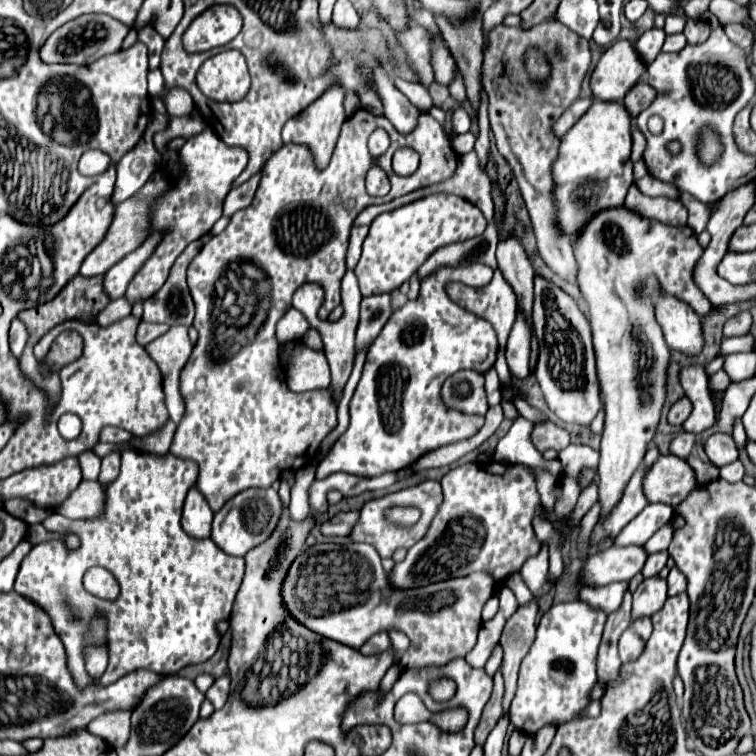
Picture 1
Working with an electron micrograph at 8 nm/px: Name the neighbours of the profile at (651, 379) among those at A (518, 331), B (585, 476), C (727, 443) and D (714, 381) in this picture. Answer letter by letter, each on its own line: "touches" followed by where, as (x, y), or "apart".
A: apart
B: touches (598, 475)
C: apart
D: apart

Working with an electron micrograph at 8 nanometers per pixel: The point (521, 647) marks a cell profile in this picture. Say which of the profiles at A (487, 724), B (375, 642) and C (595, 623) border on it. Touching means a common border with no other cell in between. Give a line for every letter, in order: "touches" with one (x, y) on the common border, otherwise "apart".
A: touches (504, 690)
B: apart
C: touches (520, 665)

